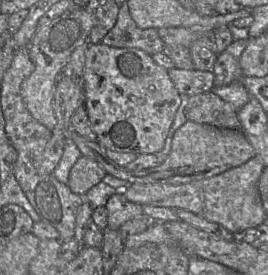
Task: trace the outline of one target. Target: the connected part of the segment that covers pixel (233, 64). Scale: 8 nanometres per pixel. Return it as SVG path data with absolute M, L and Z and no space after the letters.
M248 40L233 41L222 53L218 54L213 68L214 87L242 81L244 75L240 67L240 58L247 44Z

